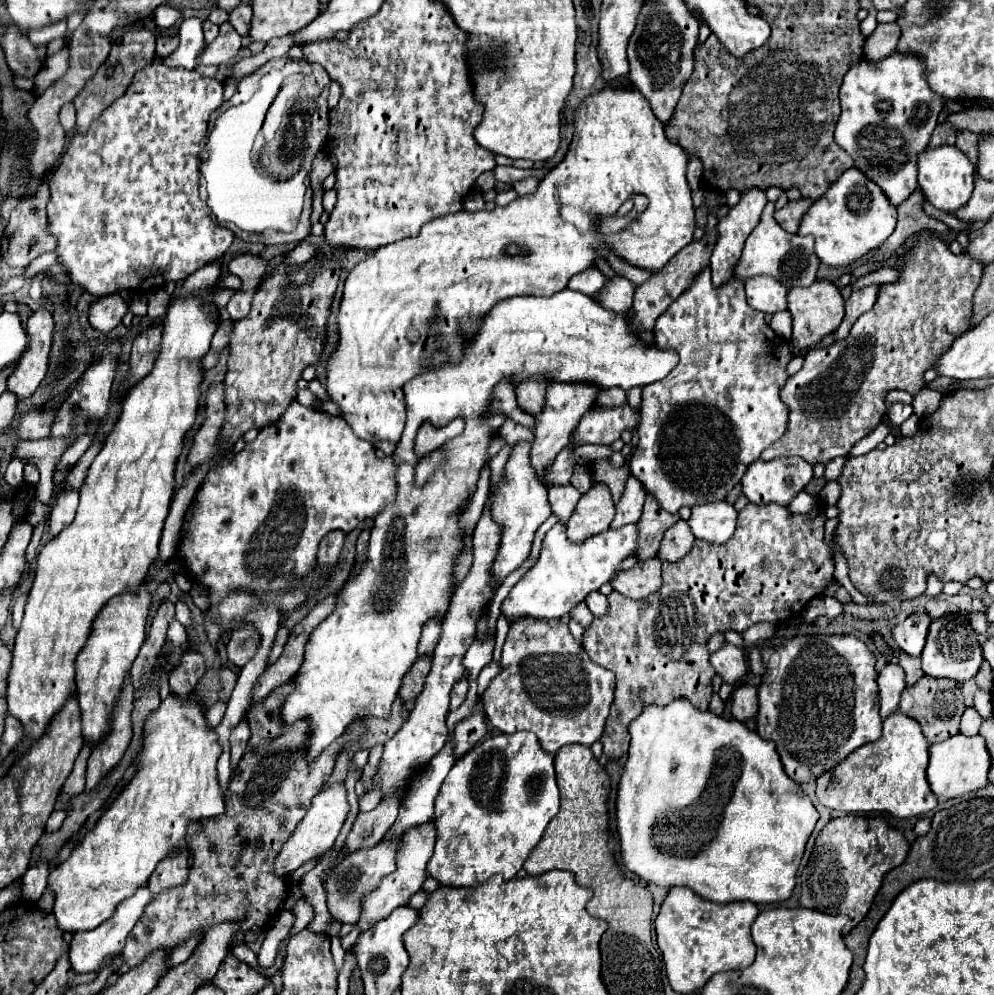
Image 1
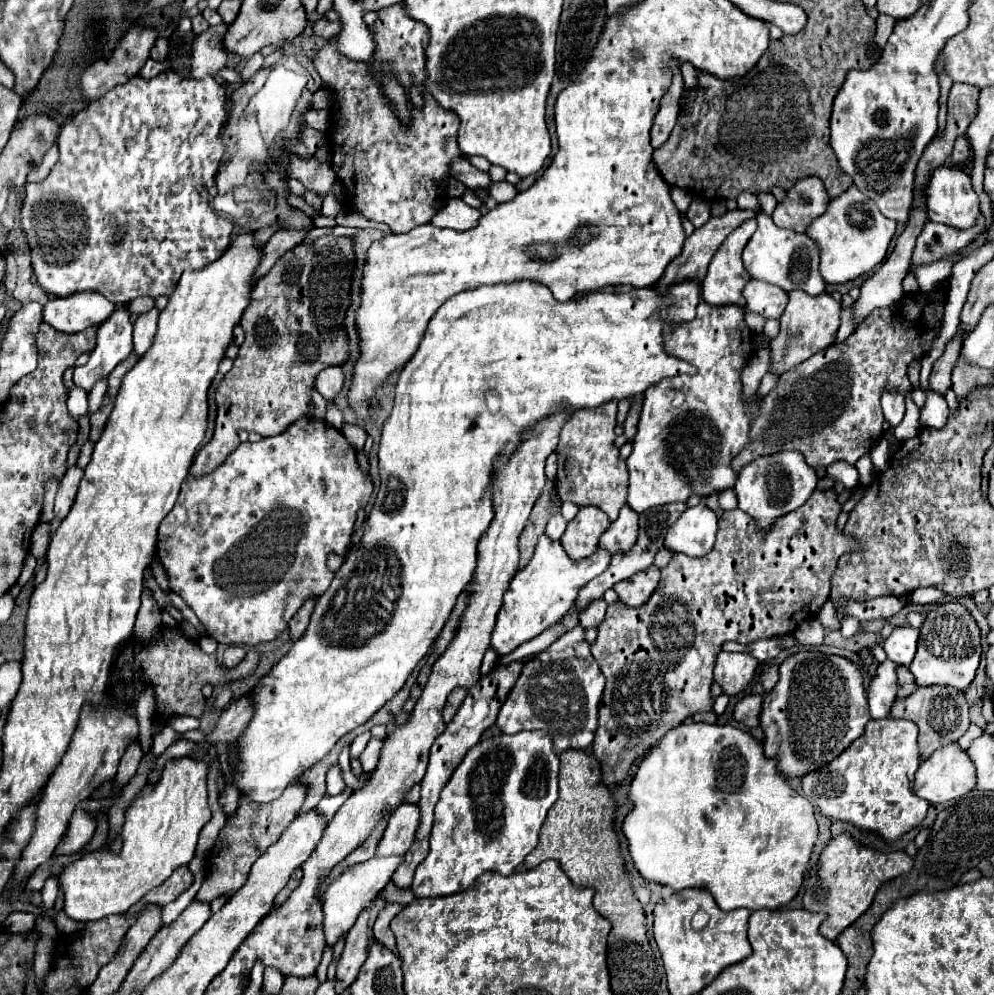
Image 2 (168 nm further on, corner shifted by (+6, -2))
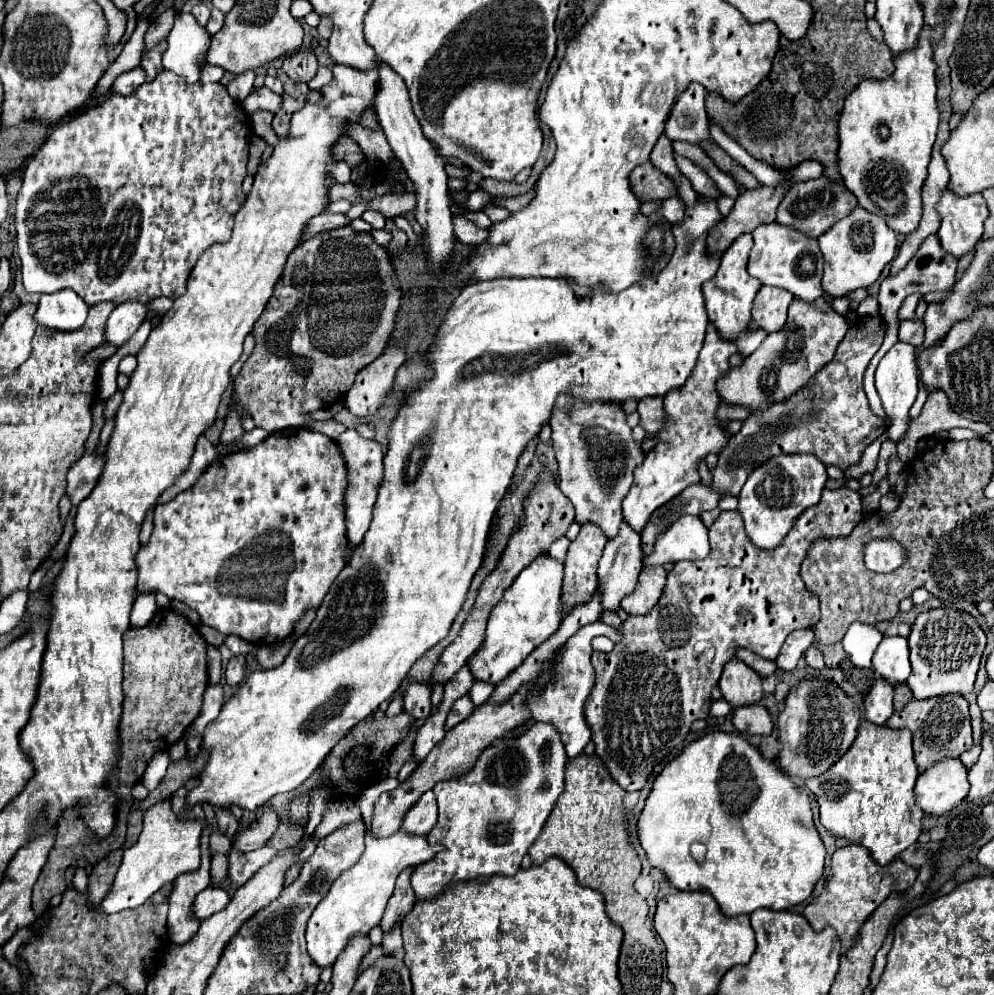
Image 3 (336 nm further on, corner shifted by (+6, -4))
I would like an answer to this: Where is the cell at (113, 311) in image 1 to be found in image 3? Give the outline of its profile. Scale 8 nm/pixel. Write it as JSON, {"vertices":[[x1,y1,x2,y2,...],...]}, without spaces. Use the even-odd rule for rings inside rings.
{"vertices":[[59,290,53,294,43,294,35,320,51,330,79,330,87,320,89,306,71,290]]}

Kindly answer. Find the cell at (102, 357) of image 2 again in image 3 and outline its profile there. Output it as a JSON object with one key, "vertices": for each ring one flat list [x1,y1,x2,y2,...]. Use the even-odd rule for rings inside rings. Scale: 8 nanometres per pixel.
{"vertices":[[141,302,117,306,107,320,107,330,105,330,107,342,111,342,115,346,125,344,137,332,137,328,143,324,147,314,149,314,149,306,141,304]]}

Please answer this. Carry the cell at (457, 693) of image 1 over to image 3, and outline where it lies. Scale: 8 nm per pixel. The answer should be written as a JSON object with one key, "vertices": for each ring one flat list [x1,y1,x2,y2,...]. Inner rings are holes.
{"vertices":[[469,696,459,698,459,700,453,704,451,712,447,714,445,730,451,730,451,728,453,728,453,726,457,726,459,722,463,722,463,720,473,712,473,710,475,710,475,706,473,706,473,702,471,702,471,698,469,698]]}

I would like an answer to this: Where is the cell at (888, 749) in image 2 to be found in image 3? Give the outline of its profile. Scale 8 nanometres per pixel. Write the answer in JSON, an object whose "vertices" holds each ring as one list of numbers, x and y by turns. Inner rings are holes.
{"vertices":[[863,720,855,744,851,744,851,752,847,752,835,768,823,772,823,776,805,780,805,786,817,796,821,824,827,832,869,848,873,860,879,866,887,866,905,848,917,842,921,834,923,810,917,808,913,798,917,776,919,770,913,760,911,732,891,730]]}

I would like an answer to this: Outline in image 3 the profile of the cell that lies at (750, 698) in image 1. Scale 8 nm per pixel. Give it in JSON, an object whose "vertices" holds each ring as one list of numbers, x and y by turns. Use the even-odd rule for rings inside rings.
{"vertices":[[751,704,751,706,735,708,733,710,733,726,735,726,737,732,743,732,743,734,769,736,773,732,771,714,761,704]]}

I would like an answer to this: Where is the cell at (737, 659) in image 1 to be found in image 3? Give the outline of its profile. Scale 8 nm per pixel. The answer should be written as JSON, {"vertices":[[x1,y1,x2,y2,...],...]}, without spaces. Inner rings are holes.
{"vertices":[[733,660,727,664,719,680,719,688,723,692,723,698,733,708,757,704,763,696,761,676,749,666,745,666,741,660]]}

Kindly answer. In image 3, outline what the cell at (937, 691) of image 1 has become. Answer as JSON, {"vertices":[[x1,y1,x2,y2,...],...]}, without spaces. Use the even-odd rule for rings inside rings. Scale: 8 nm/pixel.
{"vertices":[[945,694,927,700,911,700,901,712,895,712,887,720,889,728,909,728,913,732,913,752,919,772,945,758,959,758,973,746,969,706,961,694]]}

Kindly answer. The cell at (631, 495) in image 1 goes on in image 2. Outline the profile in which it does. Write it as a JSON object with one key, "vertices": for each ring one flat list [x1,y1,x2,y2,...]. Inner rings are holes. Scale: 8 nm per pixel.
{"vertices":[[625,504,619,510,619,518,615,522,611,522,611,526,601,536,599,544,603,548,611,550,611,554,615,554,619,550,629,550,637,538,637,518,639,518,639,514,635,510,631,510,629,504]]}

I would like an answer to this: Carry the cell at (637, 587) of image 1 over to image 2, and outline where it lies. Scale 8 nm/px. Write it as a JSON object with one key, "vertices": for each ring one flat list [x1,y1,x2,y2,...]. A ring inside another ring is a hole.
{"vertices":[[649,566,647,570,641,570,639,574,617,582,613,586,613,590,617,592,619,600,623,600,627,606,641,606,643,602,647,602,647,598,653,594,653,590,657,588,659,582,659,568,657,566]]}

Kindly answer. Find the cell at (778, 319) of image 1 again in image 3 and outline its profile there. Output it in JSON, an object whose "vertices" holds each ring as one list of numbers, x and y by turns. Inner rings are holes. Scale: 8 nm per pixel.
{"vertices":[[751,234,739,236,725,250,717,274,709,282,703,284,705,308,707,308,707,314,709,314,709,322,713,324,713,328,717,328,717,334,723,340,733,342,743,356,749,356,753,350,757,350,761,340,767,336,767,332,764,330,749,330,749,324,751,324,751,304,753,304,755,294,761,288,761,282,747,274,747,258,749,258,751,248,753,248]]}

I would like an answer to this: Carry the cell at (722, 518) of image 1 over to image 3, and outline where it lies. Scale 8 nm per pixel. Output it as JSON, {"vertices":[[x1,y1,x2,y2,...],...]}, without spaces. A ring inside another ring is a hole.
{"vertices":[[681,516,653,544,651,554,643,558,643,566,663,566,667,562,701,560,709,552,707,526,699,516]]}

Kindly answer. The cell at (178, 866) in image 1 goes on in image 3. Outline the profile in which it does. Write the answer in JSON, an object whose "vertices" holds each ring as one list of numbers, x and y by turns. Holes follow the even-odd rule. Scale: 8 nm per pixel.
{"vertices":[[207,826,200,839,201,868,195,872,187,872,173,882,173,892,169,896,169,930,171,940,175,944,185,944,199,930,199,920,193,918,193,902,195,896,211,884,211,855,209,851,209,836,211,826]]}

